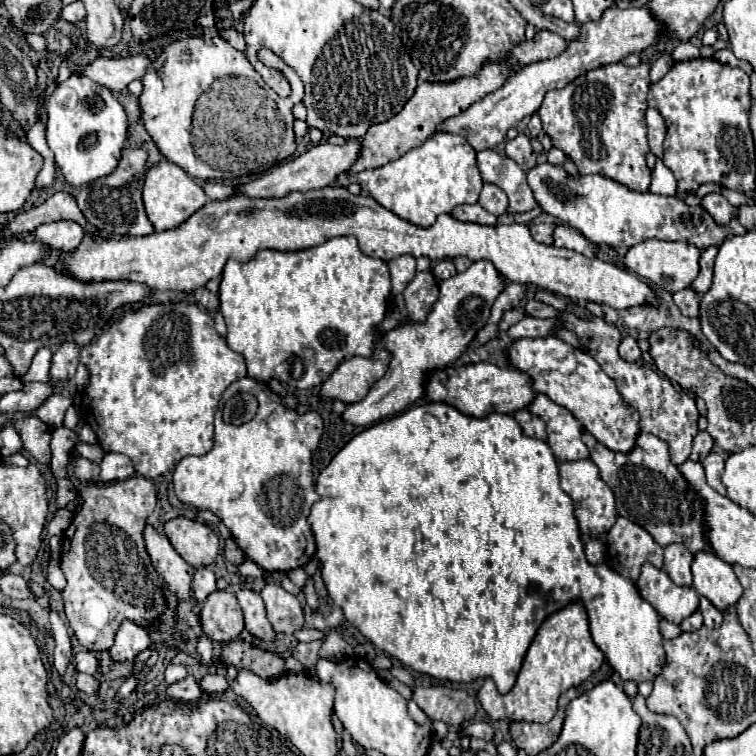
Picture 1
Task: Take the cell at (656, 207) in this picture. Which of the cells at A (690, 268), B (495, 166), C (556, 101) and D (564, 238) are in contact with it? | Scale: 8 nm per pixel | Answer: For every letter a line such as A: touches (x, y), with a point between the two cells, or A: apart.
A: touches (665, 240)
B: touches (530, 189)
C: touches (615, 181)
D: touches (578, 231)

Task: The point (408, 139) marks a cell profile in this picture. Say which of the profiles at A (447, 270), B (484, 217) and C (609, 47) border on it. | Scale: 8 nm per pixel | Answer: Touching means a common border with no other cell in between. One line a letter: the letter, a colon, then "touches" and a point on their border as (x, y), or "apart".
A: apart
B: apart
C: touches (475, 101)

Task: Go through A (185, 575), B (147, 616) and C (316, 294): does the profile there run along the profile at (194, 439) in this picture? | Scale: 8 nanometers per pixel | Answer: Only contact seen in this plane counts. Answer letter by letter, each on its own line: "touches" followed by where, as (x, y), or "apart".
A: apart
B: touches (144, 476)
C: touches (238, 353)

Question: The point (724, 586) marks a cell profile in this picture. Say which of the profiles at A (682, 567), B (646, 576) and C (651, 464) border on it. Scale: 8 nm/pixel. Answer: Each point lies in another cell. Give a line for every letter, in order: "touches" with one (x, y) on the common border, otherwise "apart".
A: touches (691, 570)
B: touches (696, 591)
C: touches (704, 550)

